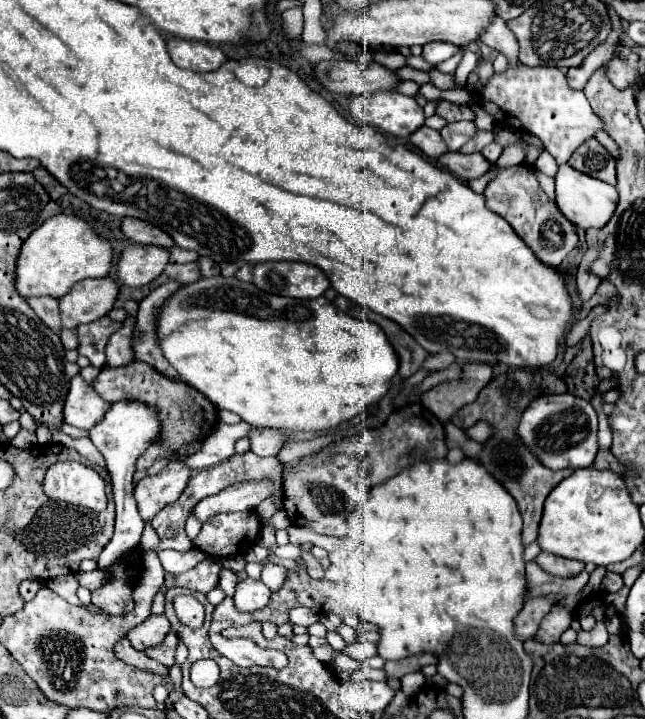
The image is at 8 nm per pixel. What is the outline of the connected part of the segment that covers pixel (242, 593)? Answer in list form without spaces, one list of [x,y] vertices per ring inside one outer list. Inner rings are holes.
[[[244,579],[236,585],[236,595],[234,595],[234,605],[242,613],[254,613],[258,609],[264,609],[270,601],[270,589],[262,581],[252,581]]]

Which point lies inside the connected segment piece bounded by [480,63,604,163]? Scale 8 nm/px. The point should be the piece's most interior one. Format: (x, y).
(538, 100)

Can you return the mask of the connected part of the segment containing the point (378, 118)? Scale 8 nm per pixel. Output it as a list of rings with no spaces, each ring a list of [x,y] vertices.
[[[394,89],[356,95],[350,109],[356,119],[394,137],[408,137],[412,131],[424,125],[424,111],[416,99]]]

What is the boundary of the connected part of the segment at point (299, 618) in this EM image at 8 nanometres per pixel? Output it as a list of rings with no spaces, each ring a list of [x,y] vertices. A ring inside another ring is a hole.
[[[296,607],[296,609],[292,609],[292,611],[290,611],[288,621],[292,621],[294,625],[310,627],[312,623],[316,623],[316,621],[318,621],[318,615],[316,615],[312,609],[308,609],[308,607]]]

